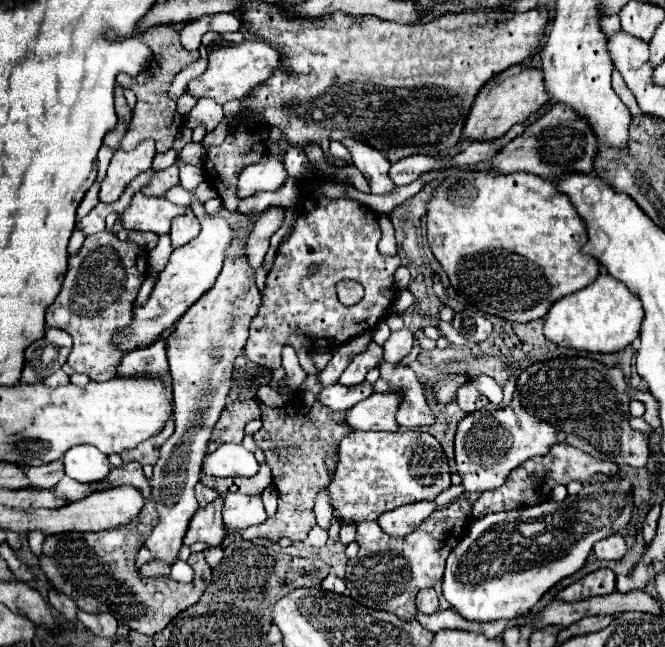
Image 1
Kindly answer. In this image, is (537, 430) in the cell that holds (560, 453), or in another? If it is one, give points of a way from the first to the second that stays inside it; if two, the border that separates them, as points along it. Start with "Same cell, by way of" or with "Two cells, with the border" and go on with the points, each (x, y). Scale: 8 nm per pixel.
Two cells, with the border (508, 478), (515, 468), (521, 467), (521, 464), (534, 457), (546, 455), (555, 444), (560, 443), (580, 448), (583, 452), (595, 458), (614, 463)

